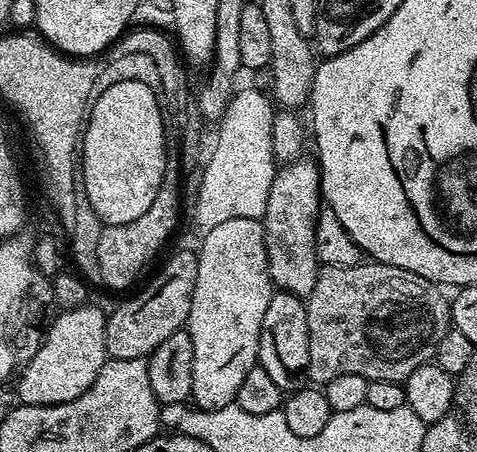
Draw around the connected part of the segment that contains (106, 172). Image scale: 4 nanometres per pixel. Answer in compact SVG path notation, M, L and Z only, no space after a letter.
M116 85L96 105L88 132L88 197L92 197L92 205L96 205L104 225L134 223L154 203L154 195L162 187L162 175L166 175L166 155L160 149L162 122L163 117L156 117L156 101L152 101L152 93L144 85Z

